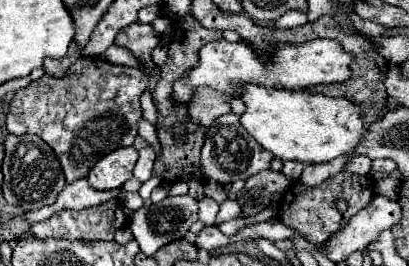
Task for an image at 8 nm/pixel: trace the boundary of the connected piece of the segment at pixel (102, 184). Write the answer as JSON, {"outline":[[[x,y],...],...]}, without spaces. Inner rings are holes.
{"outline":[[[128,146],[128,148],[118,148],[110,154],[106,154],[98,164],[88,174],[88,182],[94,190],[114,190],[122,188],[126,180],[132,178],[134,164],[138,160],[138,152]]]}

